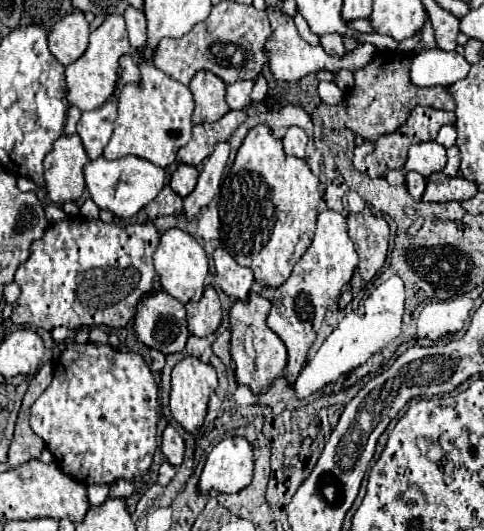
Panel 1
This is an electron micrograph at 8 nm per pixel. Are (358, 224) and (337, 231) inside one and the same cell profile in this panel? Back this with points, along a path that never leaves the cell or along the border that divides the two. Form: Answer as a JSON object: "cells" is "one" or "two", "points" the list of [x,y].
{"cells":"two","points":[[344,291],[344,286],[349,284],[359,264],[354,243],[348,234],[347,216]]}

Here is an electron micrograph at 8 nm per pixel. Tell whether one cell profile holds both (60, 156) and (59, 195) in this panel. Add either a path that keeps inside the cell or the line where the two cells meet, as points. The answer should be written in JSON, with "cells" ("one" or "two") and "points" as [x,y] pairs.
{"cells":"one","points":[[61,176]]}

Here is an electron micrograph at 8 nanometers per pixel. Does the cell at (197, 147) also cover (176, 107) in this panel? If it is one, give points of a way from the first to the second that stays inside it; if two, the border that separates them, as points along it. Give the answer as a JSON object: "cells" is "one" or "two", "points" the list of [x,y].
{"cells":"two","points":[[175,165],[176,156],[179,152],[179,149],[187,145],[187,143],[189,143],[189,141],[191,141],[192,139],[192,130],[194,125]]}

